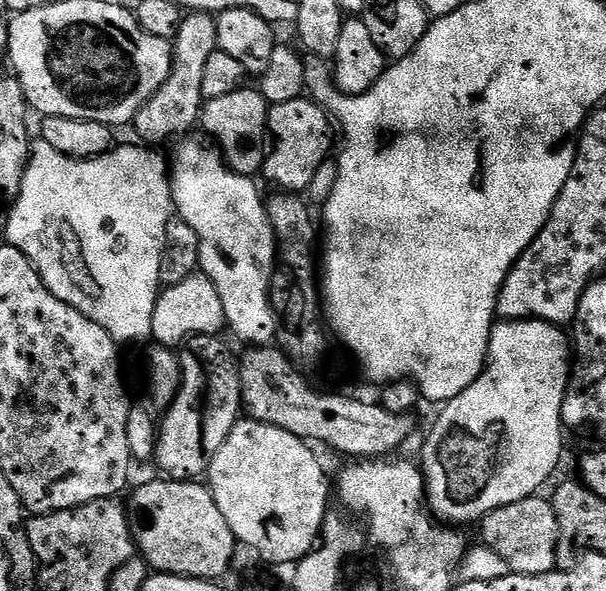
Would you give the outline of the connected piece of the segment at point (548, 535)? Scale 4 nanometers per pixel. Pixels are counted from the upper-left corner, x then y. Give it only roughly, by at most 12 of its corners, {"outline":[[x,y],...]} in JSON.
{"outline":[[549,497],[481,519],[481,541],[513,573],[550,574],[560,535]]}

